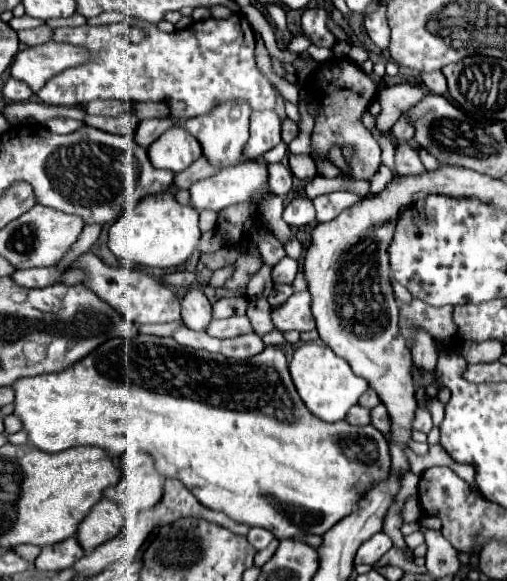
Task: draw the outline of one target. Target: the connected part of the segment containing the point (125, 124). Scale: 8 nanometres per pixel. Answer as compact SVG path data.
M88 114L84 118L84 124L86 126L92 126L92 128L98 128L102 132L110 132L110 134L120 134L120 136L134 136L136 134L136 128L138 128L138 118L132 116L132 114L122 114L122 116L92 116Z

